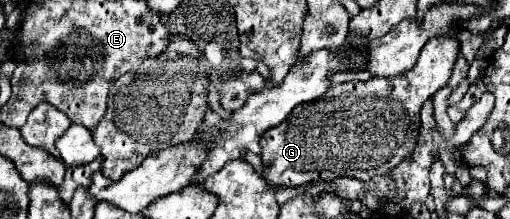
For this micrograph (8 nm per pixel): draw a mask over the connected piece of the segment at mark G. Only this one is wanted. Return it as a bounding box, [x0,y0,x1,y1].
[262,38,460,188]

